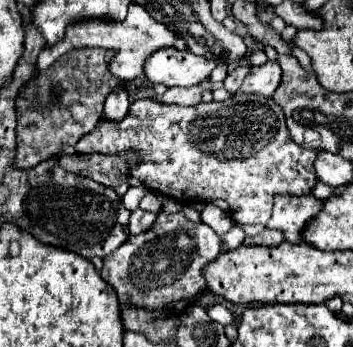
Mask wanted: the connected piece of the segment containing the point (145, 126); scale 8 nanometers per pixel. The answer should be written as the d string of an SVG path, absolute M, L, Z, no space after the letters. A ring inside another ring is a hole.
M237 93L225 101L211 101L211 103L199 103L195 107L179 107L179 105L165 105L165 103L159 103L159 101L153 101L153 99L139 99L135 101L131 107L129 107L129 113L127 117L117 123L117 125L111 125L109 121L101 121L97 125L97 129L89 135L85 135L77 145L75 145L77 153L101 153L101 155L125 155L127 151L135 151L139 153L137 157L137 163L133 163L129 169L131 169L131 175L133 177L139 177L143 185L147 185L149 189L157 191L157 193L163 193L175 201L189 201L193 197L215 197L215 199L223 199L229 203L229 211L231 211L231 219L235 223L241 223L241 225L255 225L255 223L267 223L269 217L271 217L271 209L273 209L273 197L275 195L307 195L313 191L315 183L317 183L317 173L315 173L315 157L321 153L321 149L305 149L305 147L299 147L291 141L289 133L287 133L287 125L285 125L285 115L283 115L283 109L279 109L279 105L271 99L271 97L259 97L259 95L247 95L247 93Z

